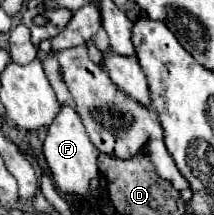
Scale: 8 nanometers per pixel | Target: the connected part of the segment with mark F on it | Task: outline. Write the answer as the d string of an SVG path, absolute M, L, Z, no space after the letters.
M63 106L59 116L47 128L47 138L45 138L45 144L43 144L43 152L45 152L45 160L51 168L51 174L53 174L53 182L55 182L55 186L61 194L87 196L91 192L89 184L99 174L97 158L99 158L101 152L89 140L87 132L83 128L83 122L81 122L79 114L73 108Z

